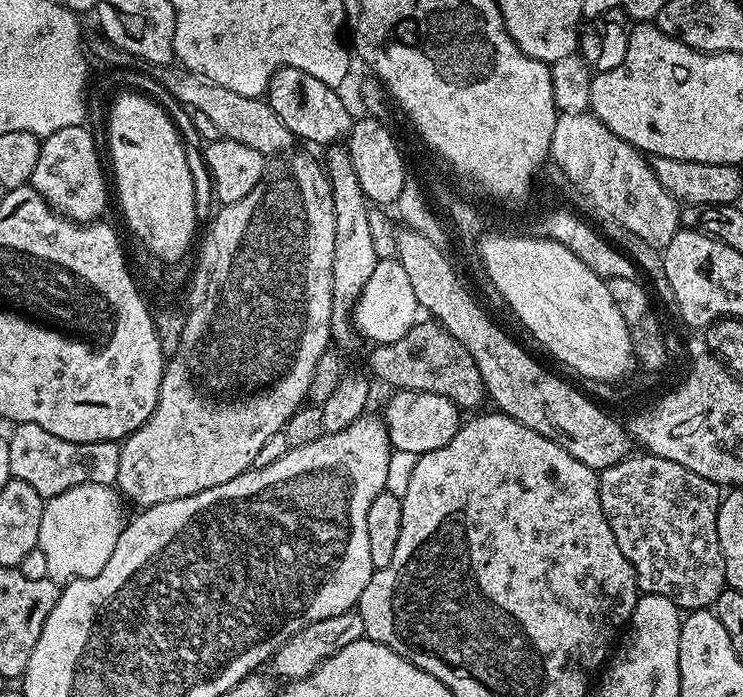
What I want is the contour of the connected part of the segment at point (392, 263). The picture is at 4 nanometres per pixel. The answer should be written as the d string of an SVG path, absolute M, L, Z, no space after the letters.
M377 259L374 274L356 300L354 309L354 328L373 345L398 342L418 322L416 312L421 311L420 303L414 298L414 289L410 287L410 278L399 259Z

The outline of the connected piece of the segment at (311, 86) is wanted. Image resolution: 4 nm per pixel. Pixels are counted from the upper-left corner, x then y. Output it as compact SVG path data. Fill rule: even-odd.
M279 68L270 78L266 99L274 114L286 122L297 141L309 140L312 144L331 146L347 137L354 119L340 94L337 89L326 86L326 82L318 82L314 74L306 74L306 70Z

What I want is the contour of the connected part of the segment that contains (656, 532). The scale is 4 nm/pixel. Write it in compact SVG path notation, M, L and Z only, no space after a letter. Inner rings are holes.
M629 454L625 460L599 473L600 501L614 530L618 550L626 554L636 575L636 587L644 594L662 594L682 610L708 610L724 591L724 559L718 546L718 510L722 499L721 485L678 466L661 456Z

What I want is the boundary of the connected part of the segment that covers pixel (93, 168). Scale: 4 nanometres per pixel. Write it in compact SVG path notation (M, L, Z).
M84 124L78 126L66 126L62 130L54 130L54 134L43 137L38 162L34 166L34 174L31 178L31 186L40 192L40 199L45 200L55 212L60 213L67 220L77 222L96 222L101 219L104 207L108 204L108 192L110 196L110 184L104 181L106 168L100 165L100 156L96 153L96 140L87 132Z

